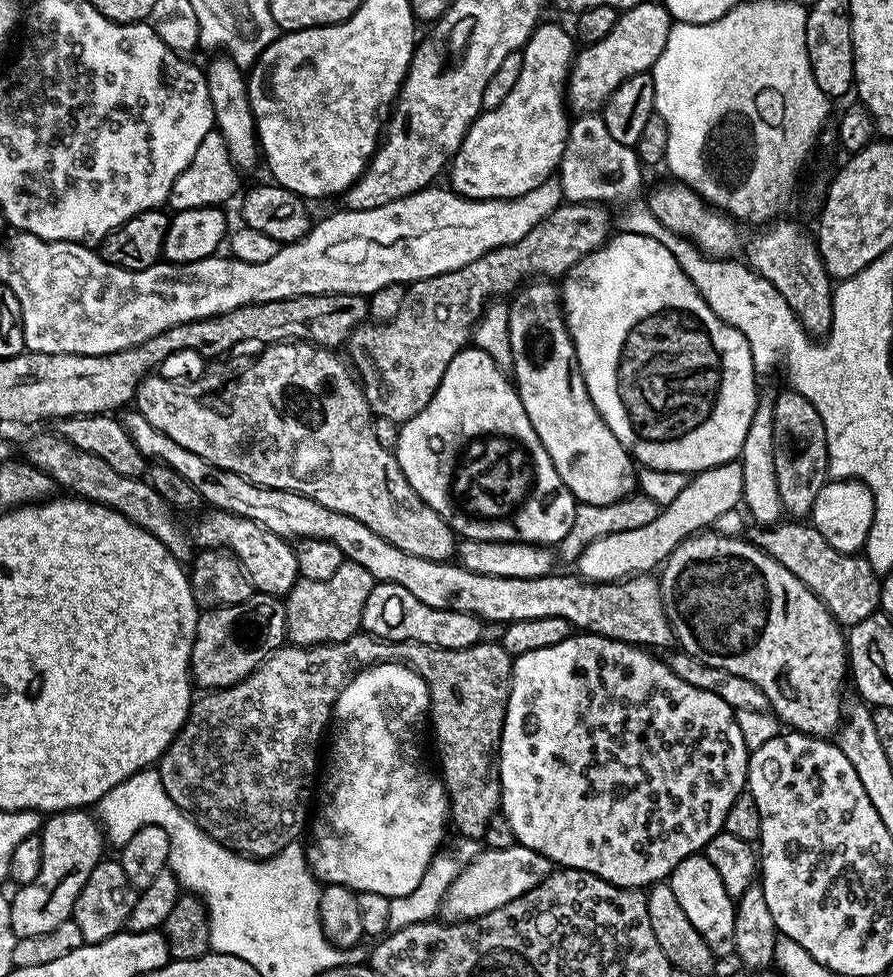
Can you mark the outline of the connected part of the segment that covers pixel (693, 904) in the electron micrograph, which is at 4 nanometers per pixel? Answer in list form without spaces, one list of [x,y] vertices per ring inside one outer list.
[[[703,854],[687,856],[673,870],[670,883],[682,910],[686,910],[690,922],[698,929],[698,934],[706,938],[706,946],[710,946],[712,953],[718,958],[731,957],[735,953],[734,922],[736,921],[736,905],[734,898],[726,894],[726,886],[722,886],[722,878],[718,878],[718,870],[710,866]]]

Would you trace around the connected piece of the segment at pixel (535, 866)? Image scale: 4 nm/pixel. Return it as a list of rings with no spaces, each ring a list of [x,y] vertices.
[[[524,845],[505,850],[483,849],[469,861],[440,904],[439,917],[445,923],[460,923],[496,910],[538,886],[554,870],[552,861]]]

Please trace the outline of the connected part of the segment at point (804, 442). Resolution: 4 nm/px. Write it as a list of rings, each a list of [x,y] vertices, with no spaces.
[[[791,390],[774,396],[774,478],[778,478],[781,509],[792,518],[811,517],[814,498],[830,480],[826,426],[822,426],[814,402]]]

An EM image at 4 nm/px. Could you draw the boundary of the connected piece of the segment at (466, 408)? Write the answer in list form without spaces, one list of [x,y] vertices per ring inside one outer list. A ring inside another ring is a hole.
[[[475,346],[463,348],[456,355],[454,362],[446,366],[446,374],[430,402],[414,418],[400,424],[398,442],[394,449],[396,461],[400,463],[402,474],[414,486],[414,490],[425,500],[442,519],[447,520],[457,537],[465,540],[489,540],[490,542],[514,542],[521,540],[524,544],[542,544],[557,546],[572,532],[576,524],[576,508],[578,501],[574,494],[558,478],[558,470],[554,470],[554,462],[550,462],[550,454],[546,454],[546,446],[534,434],[534,426],[530,426],[530,418],[526,418],[526,410],[520,401],[513,381],[492,360],[490,354]],[[480,436],[480,444],[488,444],[488,448],[496,448],[496,460],[488,460],[488,464],[504,464],[496,476],[500,476],[500,496],[488,496],[488,520],[472,520],[464,508],[452,508],[455,500],[448,500],[454,491],[452,475],[458,472],[458,461],[461,459],[467,440],[476,440]]]

